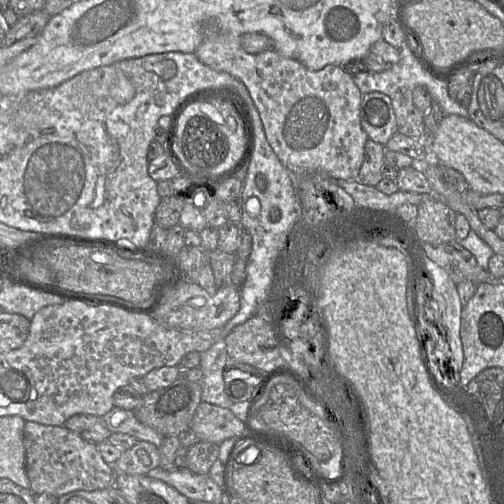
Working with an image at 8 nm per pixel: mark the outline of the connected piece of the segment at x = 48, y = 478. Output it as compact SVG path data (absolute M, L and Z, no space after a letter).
M25 421L23 441L26 474L34 494L48 493L60 497L75 490L95 491L114 486L115 469L104 461L97 445L64 425L51 426Z

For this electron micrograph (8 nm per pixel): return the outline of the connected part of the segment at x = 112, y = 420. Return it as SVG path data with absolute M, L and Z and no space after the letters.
M114 407L102 416L102 420L112 433L129 434L139 441L147 441L157 447L159 447L164 440L163 435L141 423L131 410Z

